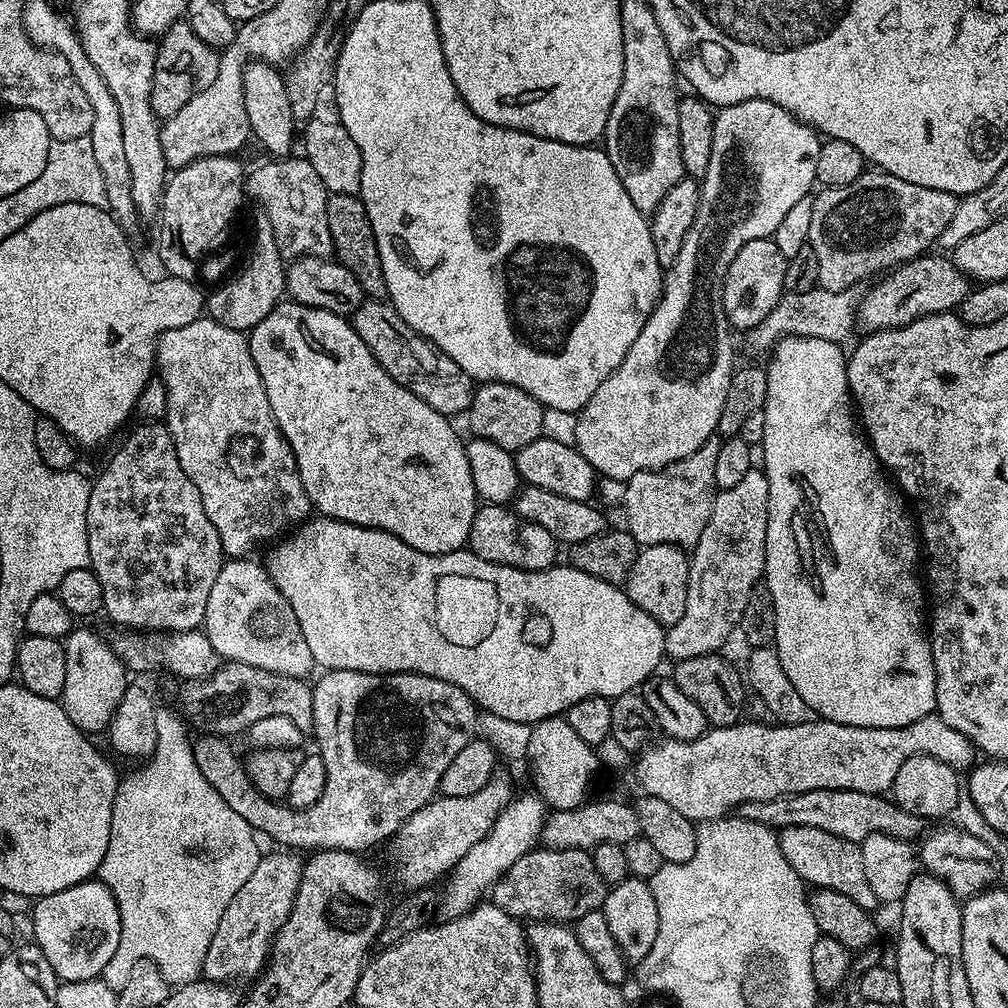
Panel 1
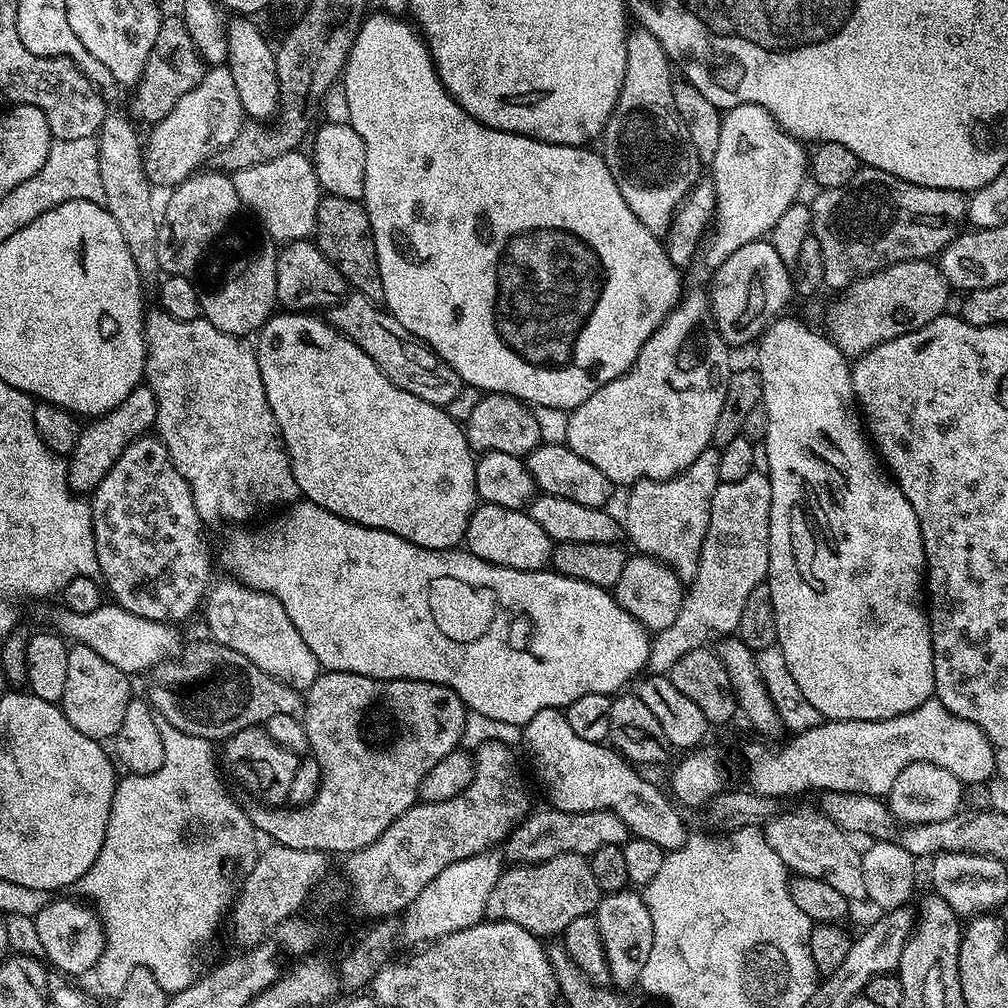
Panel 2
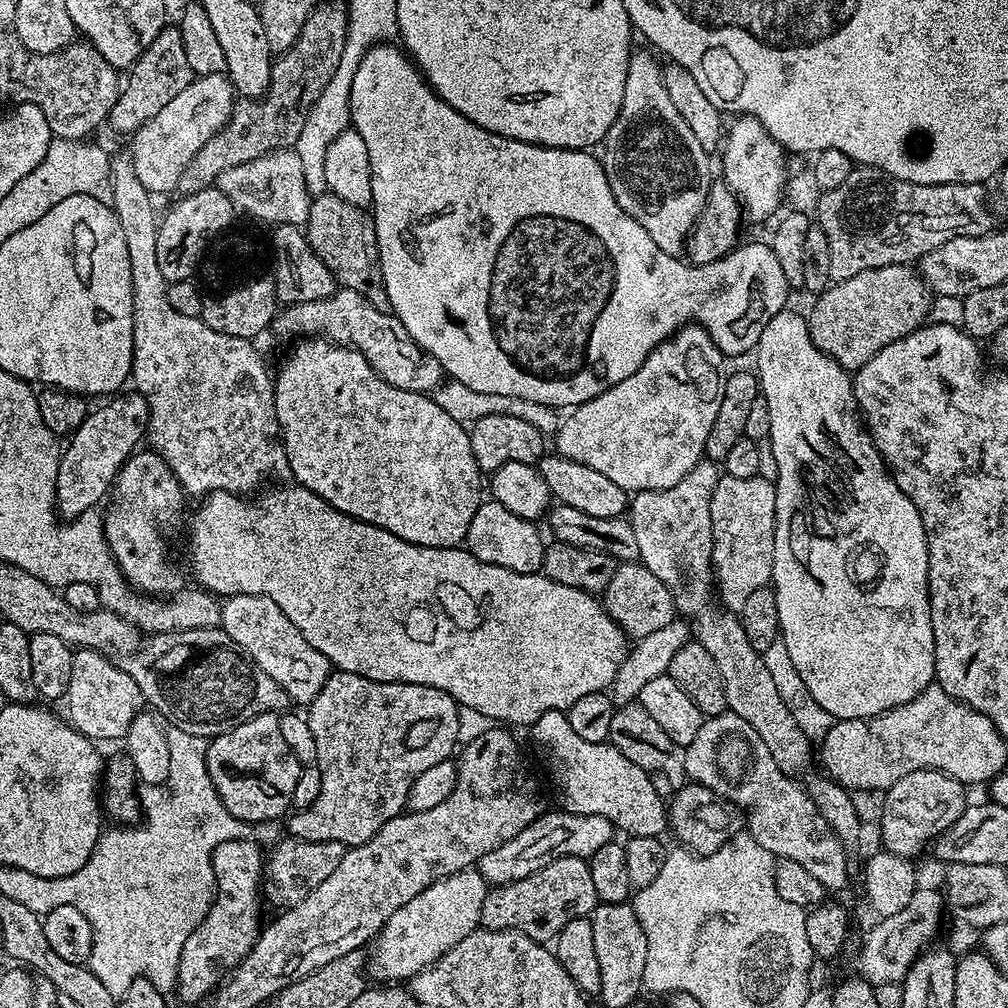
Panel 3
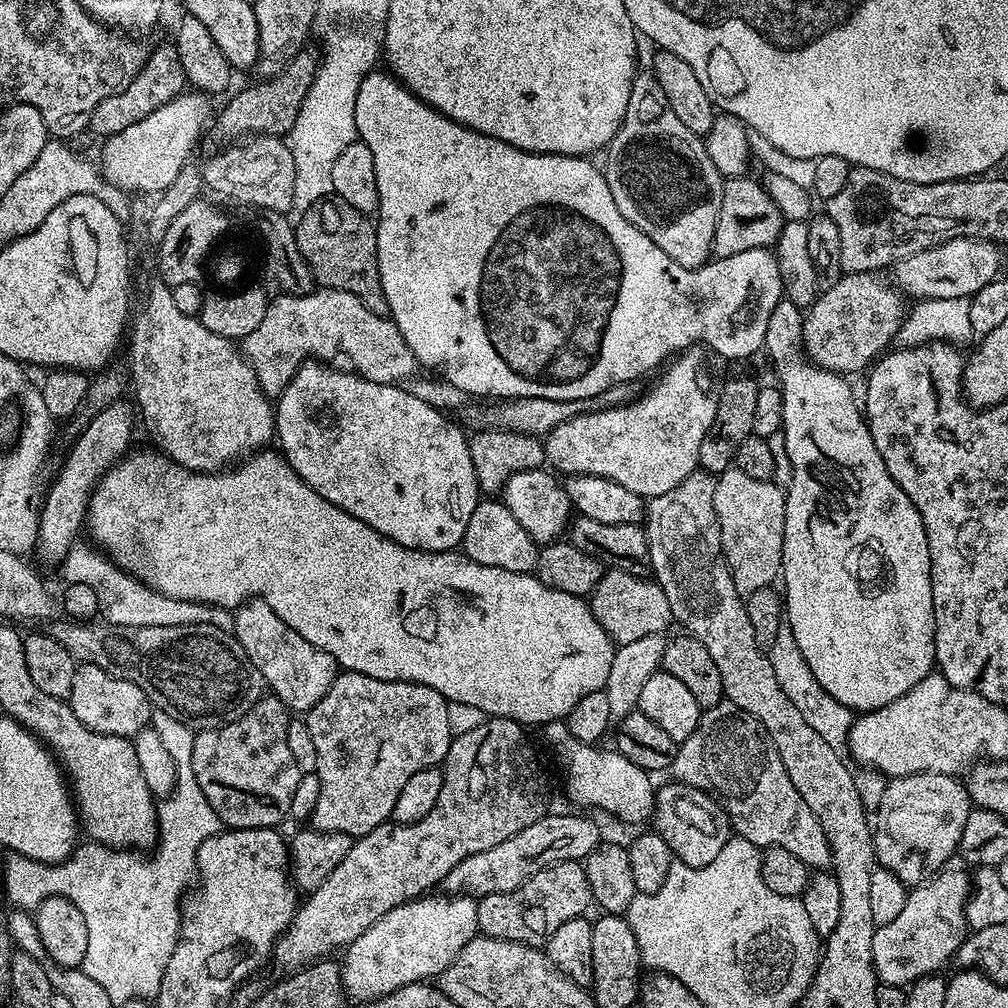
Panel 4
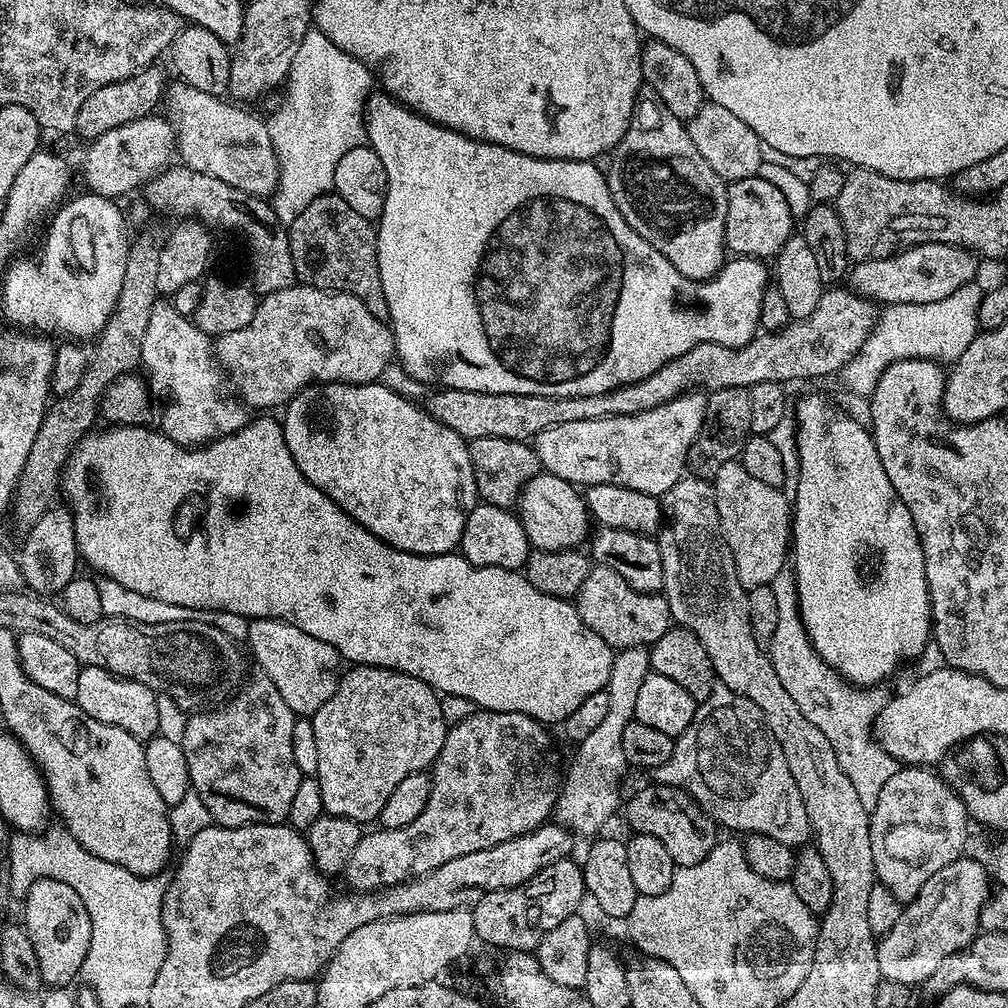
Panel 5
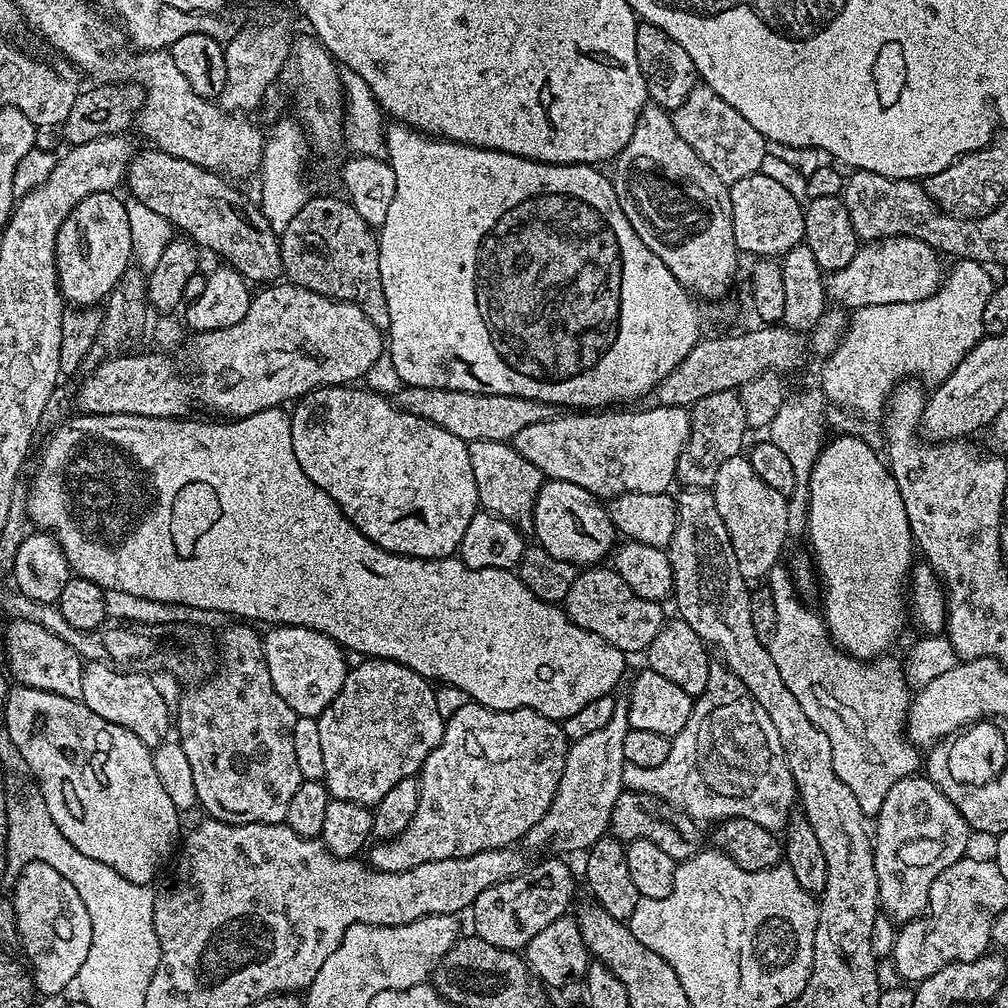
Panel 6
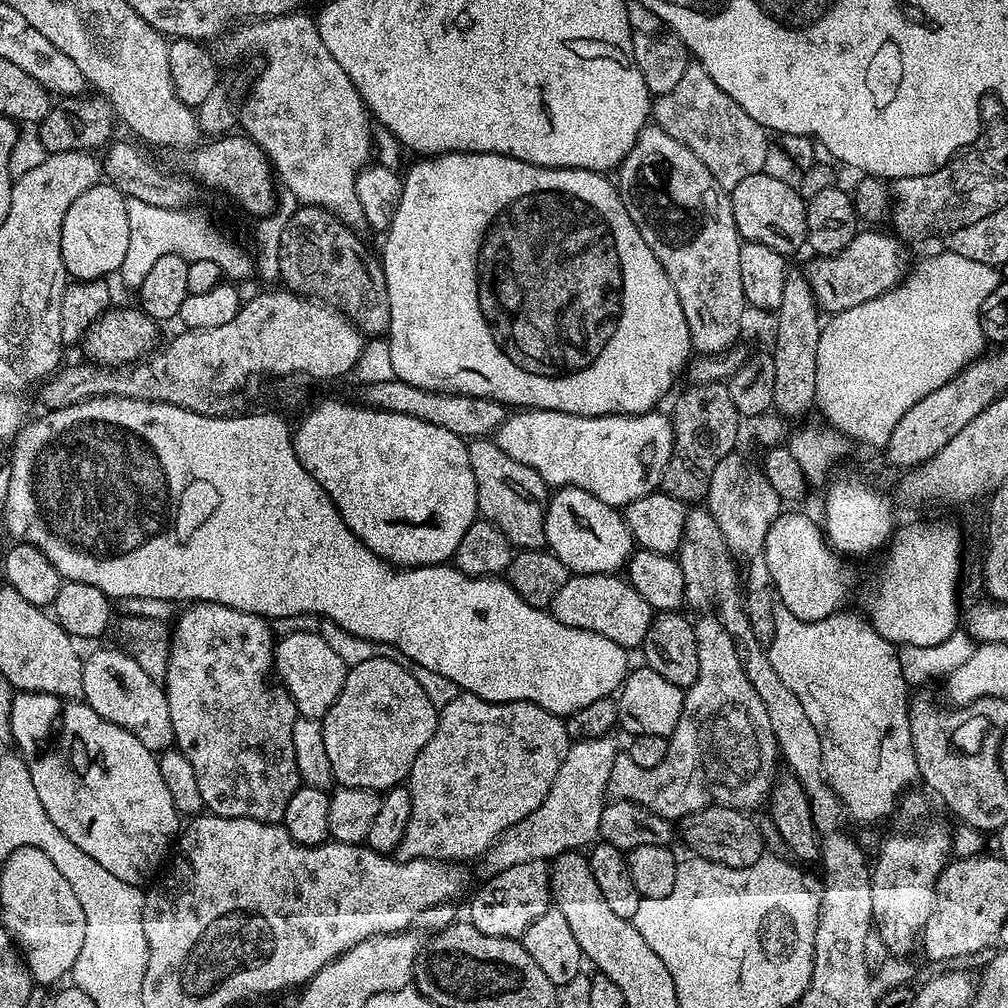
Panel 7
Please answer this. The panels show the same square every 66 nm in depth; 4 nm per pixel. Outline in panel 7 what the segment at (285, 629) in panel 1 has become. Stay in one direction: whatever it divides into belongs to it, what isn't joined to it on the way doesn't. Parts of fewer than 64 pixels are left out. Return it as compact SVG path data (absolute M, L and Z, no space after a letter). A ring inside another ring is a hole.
M319 631L314 632L292 632L275 641L274 644L274 672L278 677L289 698L294 702L297 713L311 720L323 721L325 714L334 706L338 694L344 685L344 679L348 676L349 667L344 664L342 658L337 655L328 641L324 640Z

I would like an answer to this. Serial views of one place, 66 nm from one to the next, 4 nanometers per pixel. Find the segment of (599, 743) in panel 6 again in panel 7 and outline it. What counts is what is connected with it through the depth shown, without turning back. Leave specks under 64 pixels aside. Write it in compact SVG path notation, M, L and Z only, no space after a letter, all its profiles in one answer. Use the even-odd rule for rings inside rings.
M609 734L602 738L569 743L566 758L562 762L562 767L558 769L558 774L554 778L554 786L550 786L550 794L546 794L542 806L538 806L538 810L522 818L522 822L507 828L484 853L482 863L488 867L489 873L510 870L510 866L518 866L518 862L538 862L539 860L551 862L564 852L587 849L599 837L602 810L606 797L609 795L610 772L614 770L614 762L618 755L614 737L615 735Z

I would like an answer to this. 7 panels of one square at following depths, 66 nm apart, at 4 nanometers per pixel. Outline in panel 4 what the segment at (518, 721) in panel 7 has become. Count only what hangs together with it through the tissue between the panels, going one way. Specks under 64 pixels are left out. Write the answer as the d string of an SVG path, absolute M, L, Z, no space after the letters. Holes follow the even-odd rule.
M505 716L486 718L474 730L461 736L453 736L448 753L444 755L442 794L434 802L434 810L426 818L418 818L413 824L385 822L379 824L370 834L353 839L350 854L334 866L334 874L322 882L312 892L307 893L308 900L299 905L292 919L292 924L277 938L272 948L271 967L276 967L280 974L291 974L303 971L308 965L331 957L332 951L343 950L354 942L382 914L394 910L399 904L406 904L417 899L439 885L470 854L482 854L506 838L514 838L518 830L534 826L543 816L549 815L548 780L544 777L544 768L536 757L536 752L524 741L525 725Z

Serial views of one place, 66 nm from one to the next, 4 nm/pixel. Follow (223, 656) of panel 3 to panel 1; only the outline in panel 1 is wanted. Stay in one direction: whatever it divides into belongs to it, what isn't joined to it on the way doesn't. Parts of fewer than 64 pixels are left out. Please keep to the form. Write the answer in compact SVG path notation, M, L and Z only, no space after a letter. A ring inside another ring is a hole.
M224 662L221 663L220 667L216 669L215 672L209 674L209 676L205 676L200 680L189 680L187 682L180 684L180 708L179 711L183 713L186 717L188 715L187 723L194 727L200 728L196 730L203 730L208 734L215 734L217 736L222 736L225 738L232 738L232 735L235 732L240 732L240 734L245 733L247 728L250 727L254 722L259 722L262 718L274 718L275 716L281 716L282 718L290 718L290 722L294 722L294 726L298 726L298 730L305 734L311 733L312 723L314 722L314 700L312 698L312 684L309 683L307 679L301 678L299 676L283 676L282 674L274 674L270 670L262 670L258 666L250 666L249 664L237 664L235 662Z

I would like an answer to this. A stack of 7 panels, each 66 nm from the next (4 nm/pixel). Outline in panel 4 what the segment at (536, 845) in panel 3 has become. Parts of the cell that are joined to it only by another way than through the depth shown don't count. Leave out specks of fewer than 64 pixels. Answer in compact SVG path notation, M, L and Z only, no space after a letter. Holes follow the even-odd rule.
M549 814L534 822L534 826L518 830L514 838L498 842L498 846L490 846L490 850L482 850L482 854L470 854L470 858L462 858L462 862L458 862L458 866L446 874L442 888L448 894L463 894L473 898L509 892L538 874L538 870L557 864L559 860L582 862L601 842L600 828L590 817Z

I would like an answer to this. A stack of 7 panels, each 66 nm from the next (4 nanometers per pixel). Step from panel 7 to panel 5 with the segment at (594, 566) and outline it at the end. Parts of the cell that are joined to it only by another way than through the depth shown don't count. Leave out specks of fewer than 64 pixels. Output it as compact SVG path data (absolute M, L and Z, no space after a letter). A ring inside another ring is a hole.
M540 471L537 476L530 478L522 490L518 501L518 515L522 526L526 530L529 545L536 550L566 550L567 548L579 549L580 543L587 541L590 536L590 517L588 507L584 501L581 489L577 485L566 482L549 472Z

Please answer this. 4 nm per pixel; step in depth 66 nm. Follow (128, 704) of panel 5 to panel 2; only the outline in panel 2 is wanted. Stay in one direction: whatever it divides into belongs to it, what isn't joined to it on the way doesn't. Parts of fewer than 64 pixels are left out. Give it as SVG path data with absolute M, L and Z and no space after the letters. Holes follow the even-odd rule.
M73 643L68 649L68 667L66 673L66 694L62 694L59 705L64 709L66 718L74 730L82 730L90 738L101 742L115 737L118 726L122 726L122 717L126 706L134 698L129 673L110 666L102 654L96 654L90 646Z

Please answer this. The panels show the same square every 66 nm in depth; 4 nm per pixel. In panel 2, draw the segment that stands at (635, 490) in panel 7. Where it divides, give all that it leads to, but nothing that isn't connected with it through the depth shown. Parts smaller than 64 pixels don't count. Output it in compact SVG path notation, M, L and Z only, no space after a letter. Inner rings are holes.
M707 291L692 292L668 313L642 346L635 364L614 382L594 390L586 402L568 412L566 443L578 458L586 458L590 466L598 466L613 485L631 486L638 480L665 480L677 476L702 450L712 444L714 422L726 398L730 375L728 368L730 346L722 338L712 317L712 306Z

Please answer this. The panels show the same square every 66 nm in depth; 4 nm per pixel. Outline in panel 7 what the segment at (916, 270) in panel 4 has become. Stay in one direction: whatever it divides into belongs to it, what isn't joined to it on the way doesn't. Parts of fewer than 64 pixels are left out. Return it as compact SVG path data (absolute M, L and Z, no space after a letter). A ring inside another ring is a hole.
M880 230L868 231L872 232L857 231L854 242L850 242L846 250L833 256L816 256L813 264L806 268L806 275L812 287L812 296L825 313L835 314L842 310L850 310L854 306L862 306L862 302L870 302L886 294L905 279L906 268L904 272L904 252L900 249L901 241L895 235L887 236L884 232L876 232Z

